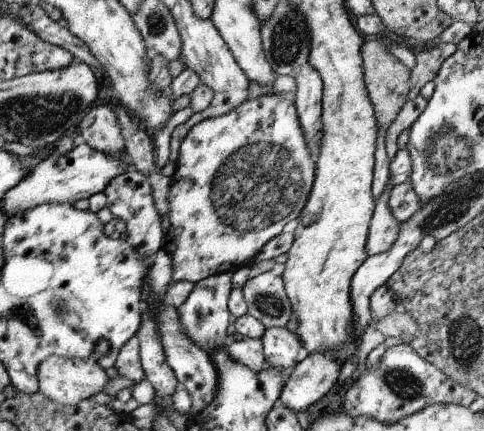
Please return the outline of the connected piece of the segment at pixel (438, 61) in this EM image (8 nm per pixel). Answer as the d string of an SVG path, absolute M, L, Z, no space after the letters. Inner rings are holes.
M441 42L437 46L433 46L433 48L427 46L427 50L416 54L416 65L411 69L410 74L411 88L408 100L414 99L420 94L422 86L425 86L437 76L443 62L456 50L456 44Z

